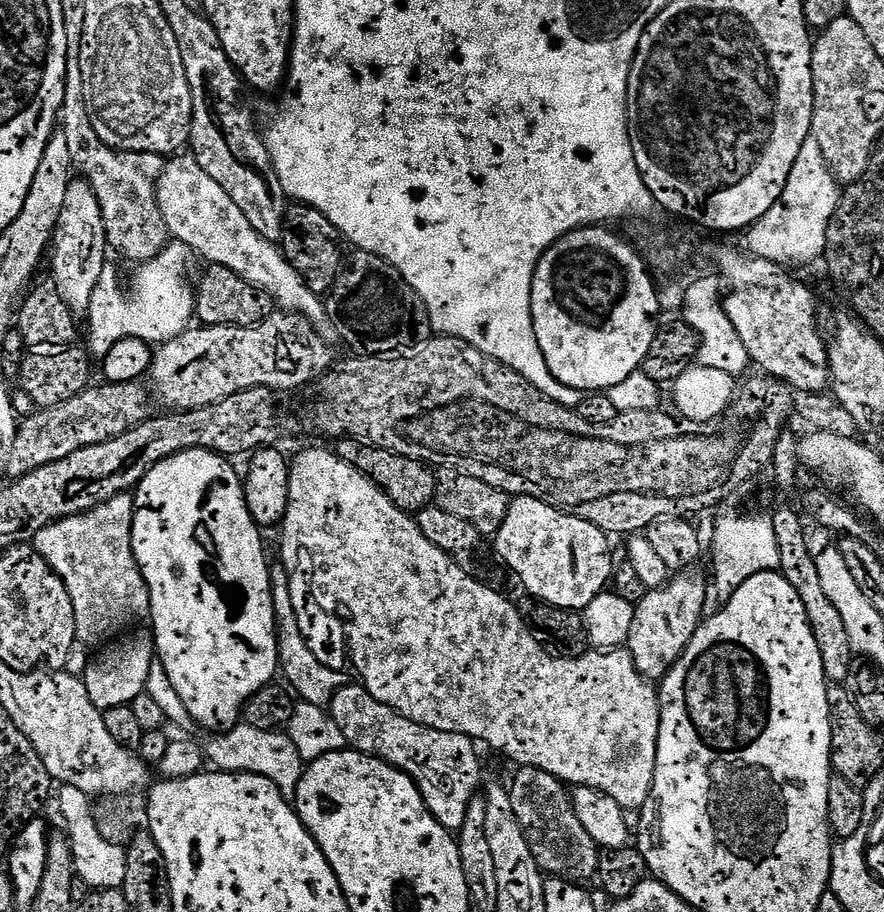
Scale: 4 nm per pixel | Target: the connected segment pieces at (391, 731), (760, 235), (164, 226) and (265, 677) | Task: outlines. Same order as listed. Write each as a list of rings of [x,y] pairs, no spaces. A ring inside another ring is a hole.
[[[339,688],[332,698],[336,703],[335,716],[340,716],[340,724],[348,728],[346,740],[352,736],[348,744],[353,749],[367,752],[369,756],[378,756],[405,772],[420,788],[432,817],[452,830],[459,829],[473,803],[472,795],[482,784],[482,780],[472,780],[472,776],[468,776],[468,772],[472,772],[472,764],[468,764],[468,744],[460,740],[462,734],[415,724],[382,702],[372,704],[374,697],[368,700],[371,694],[364,696],[364,693],[366,689],[362,692],[343,692]]]
[[[810,135],[800,148],[782,197],[763,218],[747,229],[747,251],[756,259],[772,261],[783,268],[818,262],[824,254],[830,218],[842,196],[841,185],[822,157],[818,140]]]
[[[91,130],[86,134],[73,133],[68,145],[75,171],[89,183],[99,202],[109,247],[133,264],[156,258],[170,238],[168,224],[160,212],[156,196],[156,186],[166,171],[167,159],[156,152],[119,152],[105,146]]]
[[[187,448],[185,452],[179,452],[171,456],[169,460],[162,460],[144,473],[138,487],[134,492],[135,512],[132,517],[132,549],[134,558],[140,567],[140,573],[145,582],[184,582],[184,592],[188,592],[188,602],[182,600],[182,614],[184,624],[176,632],[174,646],[170,648],[154,648],[155,655],[165,667],[166,675],[170,683],[177,690],[178,695],[185,703],[193,721],[204,728],[216,728],[212,730],[227,730],[241,719],[242,709],[248,700],[258,694],[264,688],[273,683],[278,665],[280,663],[279,650],[277,648],[277,630],[275,601],[273,600],[272,574],[270,561],[264,553],[264,540],[260,537],[261,525],[256,523],[248,509],[248,502],[244,497],[244,480],[232,469],[233,461],[222,457],[216,452],[207,452],[205,448]]]

